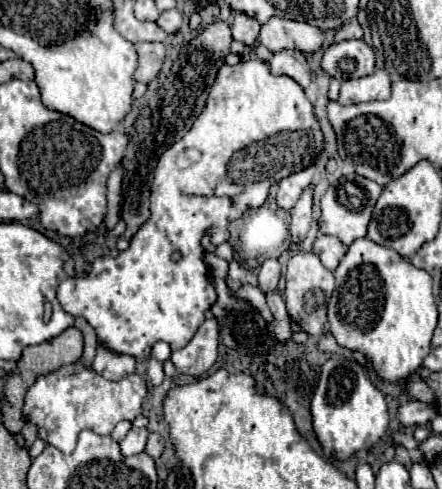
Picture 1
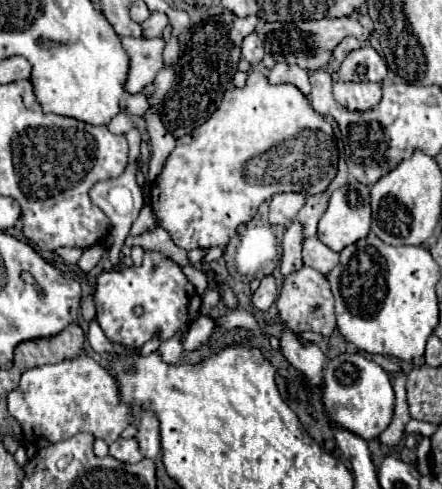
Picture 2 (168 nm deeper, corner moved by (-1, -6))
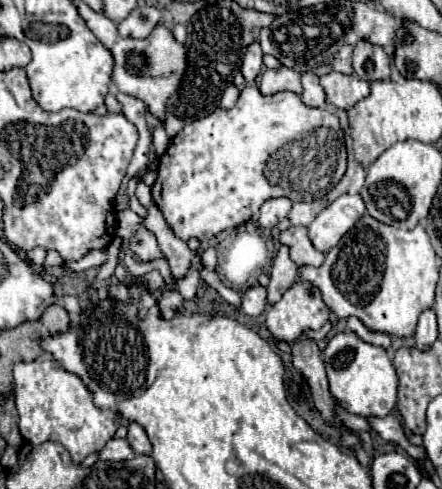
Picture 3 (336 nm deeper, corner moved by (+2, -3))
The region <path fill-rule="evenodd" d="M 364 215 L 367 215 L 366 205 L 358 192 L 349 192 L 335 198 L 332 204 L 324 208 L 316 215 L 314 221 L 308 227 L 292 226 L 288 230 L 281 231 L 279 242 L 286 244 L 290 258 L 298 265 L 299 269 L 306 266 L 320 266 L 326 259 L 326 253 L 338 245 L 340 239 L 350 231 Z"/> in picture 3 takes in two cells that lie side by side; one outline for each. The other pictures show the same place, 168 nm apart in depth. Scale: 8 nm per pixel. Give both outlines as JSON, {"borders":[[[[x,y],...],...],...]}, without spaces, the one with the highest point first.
{"borders":[[[[358,192],[338,196],[307,227],[312,244],[316,249],[328,253],[364,215],[367,215],[366,205]]],[[[292,226],[288,230],[281,231],[279,242],[288,246],[290,258],[299,269],[306,266],[320,266],[326,259],[326,253],[316,249],[312,244],[305,226]]]]}

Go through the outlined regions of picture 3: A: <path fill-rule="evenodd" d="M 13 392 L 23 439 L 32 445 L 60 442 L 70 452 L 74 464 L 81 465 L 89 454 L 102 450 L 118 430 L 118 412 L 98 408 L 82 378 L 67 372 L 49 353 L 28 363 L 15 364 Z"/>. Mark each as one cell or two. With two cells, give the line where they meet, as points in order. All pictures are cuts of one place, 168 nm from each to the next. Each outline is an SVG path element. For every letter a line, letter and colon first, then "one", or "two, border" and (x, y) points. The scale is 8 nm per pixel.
A: one

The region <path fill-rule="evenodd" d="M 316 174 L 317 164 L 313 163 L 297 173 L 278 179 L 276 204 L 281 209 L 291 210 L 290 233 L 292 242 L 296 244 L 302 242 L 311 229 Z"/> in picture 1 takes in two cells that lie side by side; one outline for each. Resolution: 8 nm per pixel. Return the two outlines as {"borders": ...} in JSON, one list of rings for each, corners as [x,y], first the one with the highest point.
{"borders":[[[[310,164],[309,167],[301,169],[297,173],[291,173],[286,178],[278,179],[279,189],[276,197],[276,204],[281,209],[292,210],[292,207],[298,202],[302,192],[309,185],[315,183],[317,177],[317,164]]],[[[316,183],[309,185],[309,187],[302,192],[298,202],[292,207],[291,210],[291,226],[290,233],[291,239],[294,243],[302,242],[306,238],[306,234],[309,233],[308,230],[311,229],[310,225],[313,221],[312,219],[312,209],[313,209],[313,198],[314,197],[314,187]]]]}

